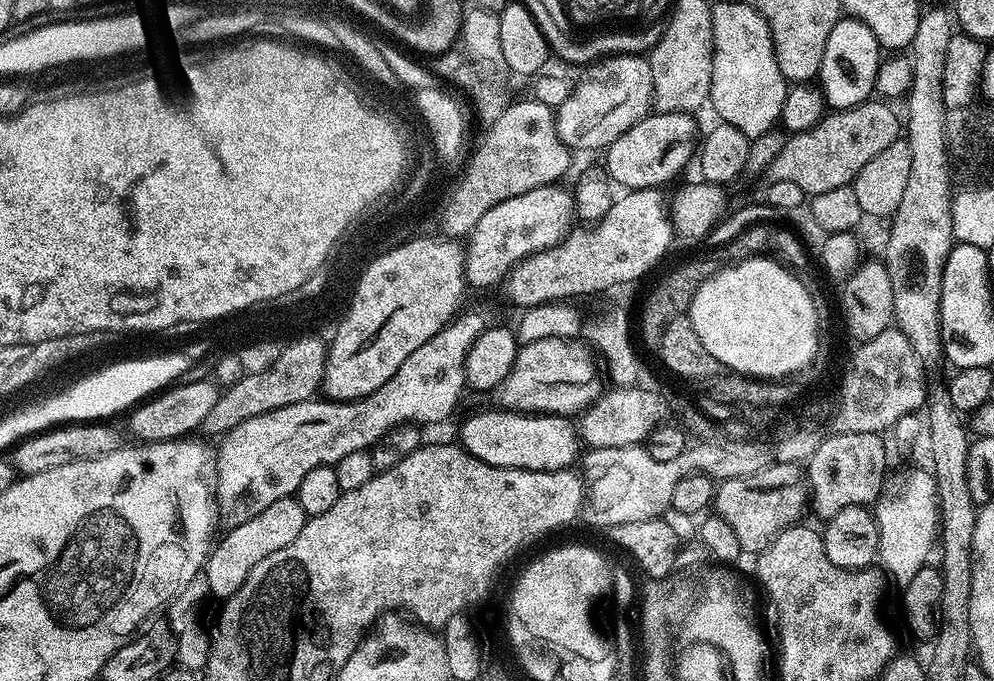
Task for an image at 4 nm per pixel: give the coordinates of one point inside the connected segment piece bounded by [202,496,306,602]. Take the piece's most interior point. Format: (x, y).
(229, 563)

